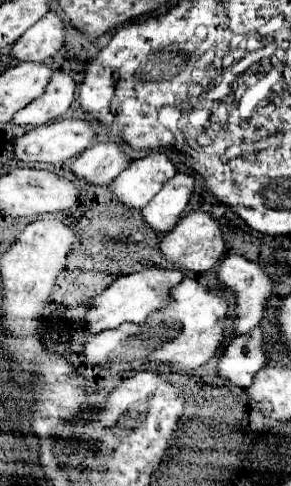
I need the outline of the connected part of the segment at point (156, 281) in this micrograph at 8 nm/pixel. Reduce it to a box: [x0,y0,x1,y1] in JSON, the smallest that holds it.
[83,267,183,333]

